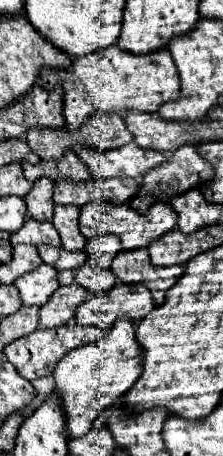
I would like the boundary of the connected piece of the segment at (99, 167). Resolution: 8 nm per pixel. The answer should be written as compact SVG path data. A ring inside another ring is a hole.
M135 142L115 150L79 148L79 158L99 178L141 178L167 160L165 154L139 148Z

